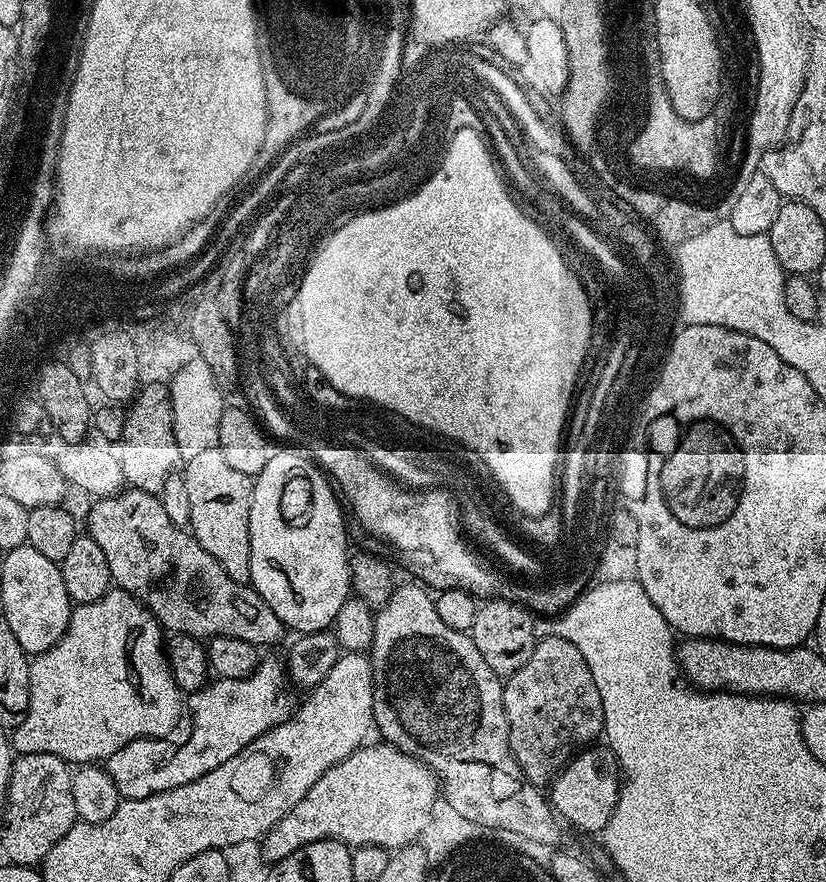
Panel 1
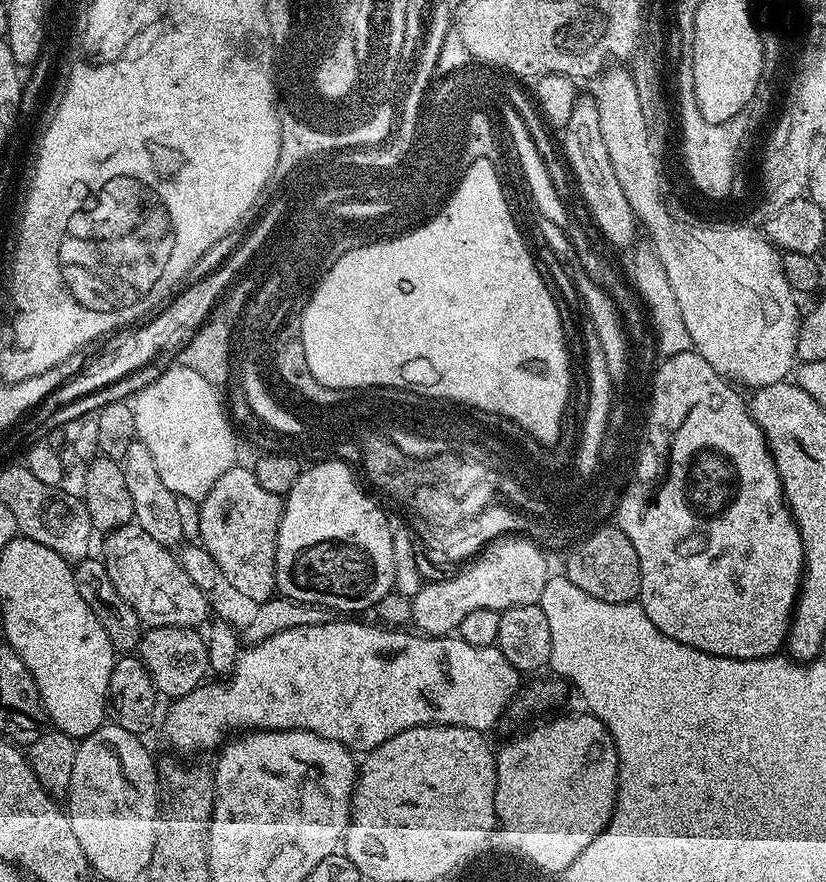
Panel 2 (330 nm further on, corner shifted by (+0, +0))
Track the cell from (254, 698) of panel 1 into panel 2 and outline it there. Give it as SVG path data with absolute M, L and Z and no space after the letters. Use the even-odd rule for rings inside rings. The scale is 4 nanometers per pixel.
M333 618L320 625L306 625L301 628L282 630L265 641L258 642L245 647L240 655L236 657L236 664L233 666L228 680L225 684L211 684L205 682L200 687L195 688L190 694L175 697L168 708L168 713L164 716L164 740L169 744L171 751L176 754L188 754L184 752L208 752L219 749L225 743L229 734L237 730L255 730L257 732L313 732L322 738L336 740L342 746L352 749L356 754L367 754L373 748L382 746L390 738L402 734L402 730L410 730L418 726L427 724L449 724L455 728L469 728L475 732L487 733L488 728L492 728L507 713L517 692L522 687L522 673L500 652L500 649L493 646L470 646L459 634L449 634L447 636L425 636L423 634L413 634L408 630L393 630L388 626L377 626L372 624L359 624L356 618Z

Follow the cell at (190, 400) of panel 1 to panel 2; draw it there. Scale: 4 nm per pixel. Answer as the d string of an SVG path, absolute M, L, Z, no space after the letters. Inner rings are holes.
M173 366L165 370L162 378L131 397L135 439L150 450L150 458L154 458L166 490L177 497L202 501L226 470L237 467L236 432L224 413L220 396L202 374L189 366Z

